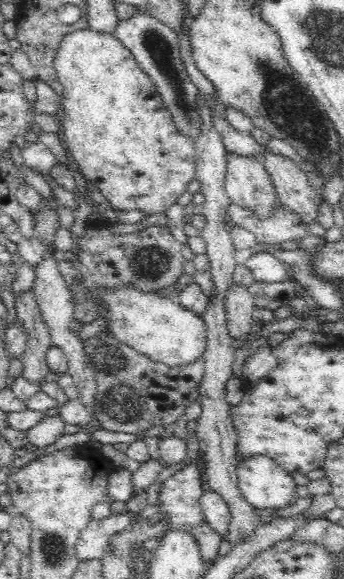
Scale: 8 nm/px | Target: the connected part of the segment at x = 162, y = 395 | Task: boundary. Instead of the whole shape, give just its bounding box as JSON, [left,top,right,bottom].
[83,332,204,434]

